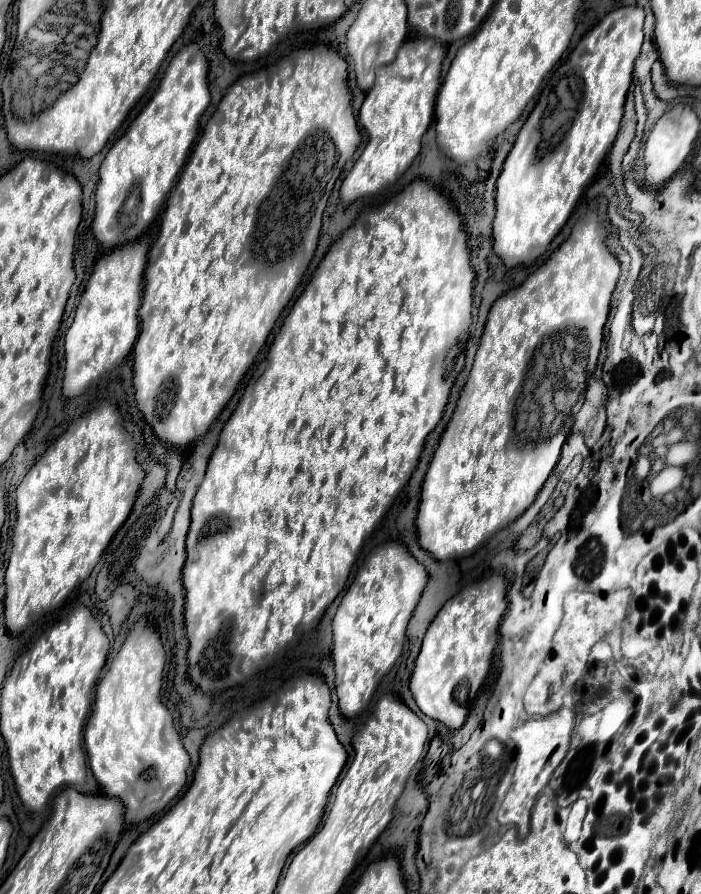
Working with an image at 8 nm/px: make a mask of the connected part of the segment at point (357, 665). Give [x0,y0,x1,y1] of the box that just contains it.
[331,542,427,718]

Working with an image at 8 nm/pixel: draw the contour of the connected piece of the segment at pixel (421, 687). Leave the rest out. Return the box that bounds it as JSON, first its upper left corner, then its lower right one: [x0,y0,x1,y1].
[409,574,507,730]

